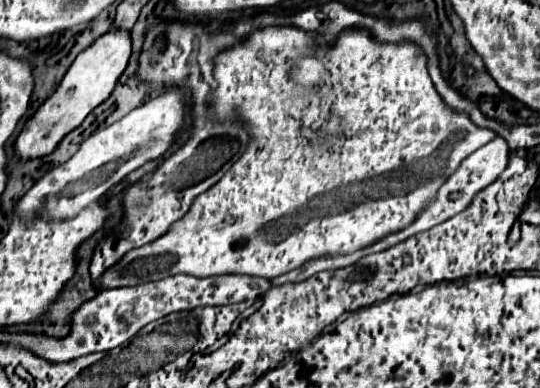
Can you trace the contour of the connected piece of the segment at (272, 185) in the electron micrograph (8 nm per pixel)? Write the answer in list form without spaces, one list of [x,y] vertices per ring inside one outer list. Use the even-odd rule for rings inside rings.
[[[295,26],[253,28],[249,32],[249,36],[243,38],[245,42],[235,42],[233,46],[225,48],[223,52],[219,52],[213,58],[213,78],[215,78],[217,86],[209,94],[207,116],[213,122],[215,120],[217,122],[237,122],[237,120],[245,122],[245,126],[251,134],[247,150],[217,184],[213,184],[209,190],[205,190],[203,194],[199,194],[193,200],[189,212],[183,218],[179,218],[177,222],[173,222],[169,232],[165,232],[163,236],[159,236],[157,240],[153,240],[145,246],[133,248],[117,264],[107,268],[103,272],[103,276],[99,278],[99,286],[103,290],[121,288],[121,286],[137,286],[137,284],[143,284],[149,280],[163,280],[167,276],[177,276],[177,274],[187,274],[187,276],[197,276],[197,278],[223,276],[223,274],[249,274],[249,276],[261,276],[261,278],[271,280],[271,278],[277,278],[279,274],[291,272],[293,268],[299,268],[301,264],[321,258],[321,256],[341,256],[341,254],[357,252],[357,250],[367,248],[367,246],[375,244],[377,240],[383,240],[385,236],[391,236],[391,234],[407,228],[409,224],[413,224],[417,220],[417,216],[435,200],[439,188],[457,170],[457,166],[477,148],[481,148],[487,142],[491,142],[493,138],[497,138],[497,134],[493,130],[473,124],[467,112],[457,112],[455,108],[445,104],[445,100],[435,90],[435,84],[427,72],[427,56],[417,42],[411,42],[411,40],[403,40],[397,44],[381,42],[371,34],[371,30],[357,28],[357,26],[341,30],[337,34],[337,40],[333,46],[317,47],[315,40],[318,36],[319,34],[316,32],[304,32]],[[235,108],[241,108],[241,118],[235,114]]]

